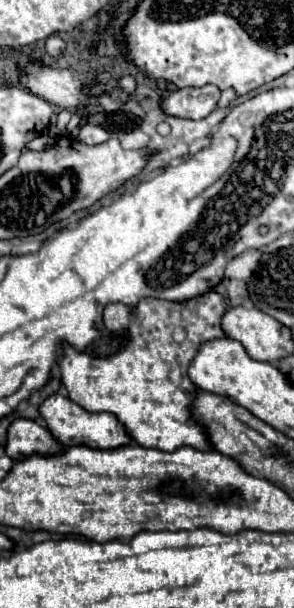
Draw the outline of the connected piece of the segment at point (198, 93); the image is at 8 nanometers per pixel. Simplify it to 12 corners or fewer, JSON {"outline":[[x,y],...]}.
{"outline":[[216,85],[184,87],[162,105],[164,113],[204,119],[216,109]]}

